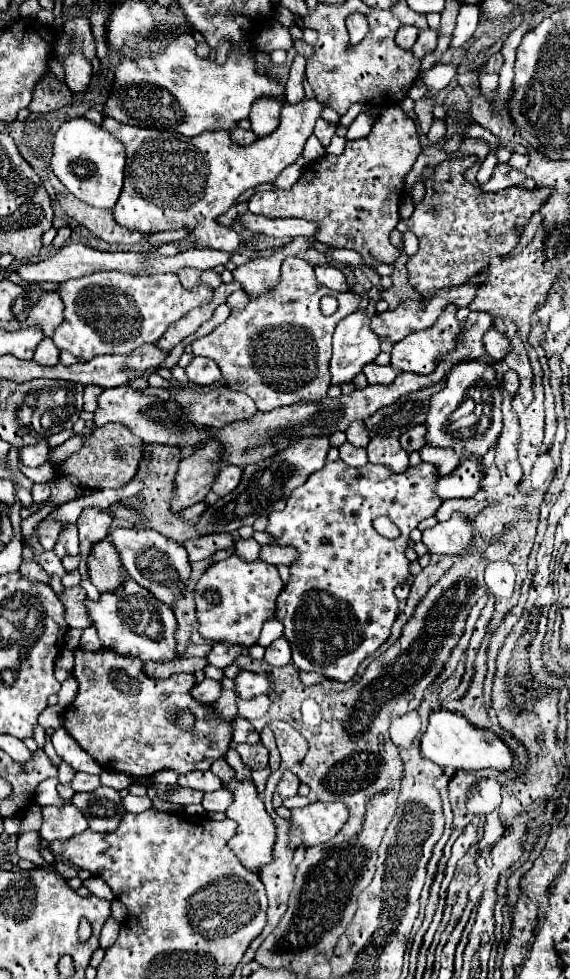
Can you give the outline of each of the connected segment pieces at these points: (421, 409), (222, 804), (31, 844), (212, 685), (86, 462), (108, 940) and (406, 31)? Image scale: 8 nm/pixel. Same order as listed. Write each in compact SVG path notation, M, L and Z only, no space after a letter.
M445 378L435 386L427 386L417 392L405 394L391 406L377 410L377 414L373 414L371 418L367 418L363 422L369 436L371 438L375 438L375 436L399 438L403 432L407 432L407 428L423 424L425 414L429 410L429 398L431 398L431 394L441 390L443 382L445 382Z
M221 788L221 790L215 790L215 792L207 792L201 806L207 812L225 812L231 802L233 802L233 794L229 790Z
M25 832L17 838L17 854L25 860L31 860L35 866L56 871L55 865L50 865L39 856L39 834L37 832Z
M205 678L197 686L193 686L193 698L197 698L203 704L213 704L219 698L219 692L221 692L219 682L217 680L209 680L209 678Z
M107 424L103 428L97 428L83 444L83 448L75 452L63 466L59 466L57 472L61 476L69 476L73 484L83 488L91 488L91 490L121 488L137 474L141 460L141 444L143 442L135 434L131 434L125 426Z
M109 918L109 920L105 922L105 926L103 926L103 930L101 930L101 938L99 938L99 946L101 946L103 950L109 948L109 946L117 940L119 928L121 928L121 924L115 922L113 918Z
M401 26L401 28L397 30L395 42L397 42L397 46L409 50L409 48L413 48L413 44L415 44L415 40L417 40L417 34L419 34L419 30L417 30L415 26Z

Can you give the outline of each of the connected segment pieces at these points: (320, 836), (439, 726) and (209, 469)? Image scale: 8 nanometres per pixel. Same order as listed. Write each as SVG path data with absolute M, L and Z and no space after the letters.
M315 802L291 810L289 848L309 848L331 840L347 822L349 812L341 802L323 804Z
M443 708L429 714L429 726L421 736L421 756L453 770L479 770L491 766L503 772L513 764L513 754L507 744L501 742L501 738L497 738L491 730L475 728L461 714Z
M211 440L205 442L203 448L195 450L189 458L181 458L179 470L175 474L175 490L171 498L171 510L181 512L183 508L189 508L197 502L201 502L211 484L213 484L213 474L219 470L219 458L221 456L221 446Z

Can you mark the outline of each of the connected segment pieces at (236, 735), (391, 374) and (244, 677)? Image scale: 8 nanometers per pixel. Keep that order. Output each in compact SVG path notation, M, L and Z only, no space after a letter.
M237 716L231 722L231 726L233 726L233 742L247 742L247 744L257 744L259 742L259 732L251 726L249 720Z
M369 362L363 368L363 374L367 376L369 384L391 384L397 376L397 372L391 366L377 366L373 362Z
M241 672L235 678L235 694L243 700L249 700L257 694L269 694L269 680L265 674L253 674L253 672Z

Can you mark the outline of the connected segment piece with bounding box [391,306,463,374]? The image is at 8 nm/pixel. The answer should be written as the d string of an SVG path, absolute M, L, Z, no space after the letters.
M445 306L441 318L437 318L429 330L419 330L417 334L409 334L409 338L393 344L391 366L401 372L431 374L437 358L453 350L455 338L463 328L455 318L455 312L457 306Z

